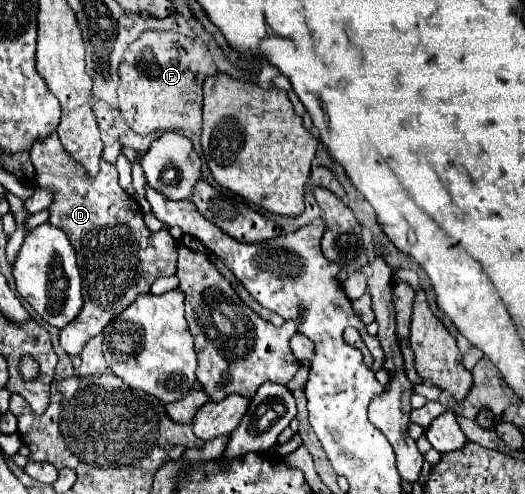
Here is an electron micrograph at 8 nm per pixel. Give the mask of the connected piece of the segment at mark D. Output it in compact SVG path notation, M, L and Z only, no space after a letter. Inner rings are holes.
M51 132L45 140L37 140L29 154L37 170L35 184L39 188L53 188L55 192L55 200L49 206L49 222L67 232L77 252L85 304L79 316L61 330L59 342L69 356L79 356L83 346L93 336L101 334L103 328L139 296L139 292L149 292L159 276L175 274L177 240L167 228L161 228L159 232L147 230L139 204L119 186L115 164L101 158L99 174L89 176L81 164L71 160L71 154L57 138L57 132Z

